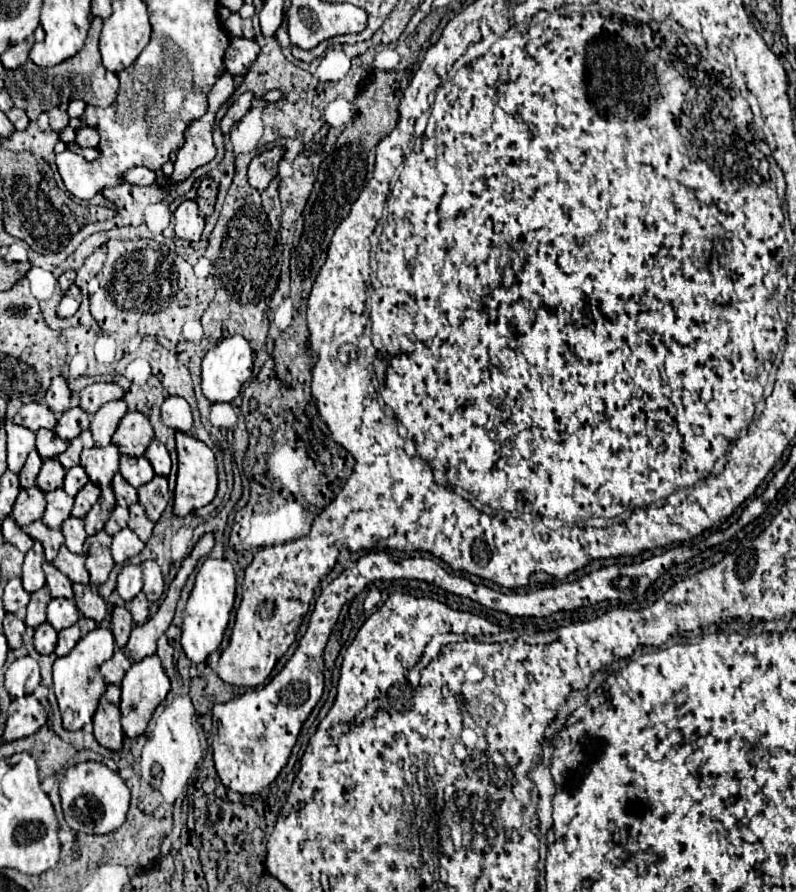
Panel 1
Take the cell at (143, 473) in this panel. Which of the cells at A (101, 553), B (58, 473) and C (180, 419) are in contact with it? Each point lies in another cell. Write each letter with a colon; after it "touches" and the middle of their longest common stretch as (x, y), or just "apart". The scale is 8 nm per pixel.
A: apart
B: apart
C: apart

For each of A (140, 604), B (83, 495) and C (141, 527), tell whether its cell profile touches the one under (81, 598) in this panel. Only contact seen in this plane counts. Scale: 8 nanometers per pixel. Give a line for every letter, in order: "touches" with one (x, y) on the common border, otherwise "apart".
A: apart
B: apart
C: apart

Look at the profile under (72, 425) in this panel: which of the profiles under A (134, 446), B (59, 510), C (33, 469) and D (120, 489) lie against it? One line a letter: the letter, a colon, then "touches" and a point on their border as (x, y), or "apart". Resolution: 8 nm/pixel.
A: apart
B: apart
C: apart
D: apart

